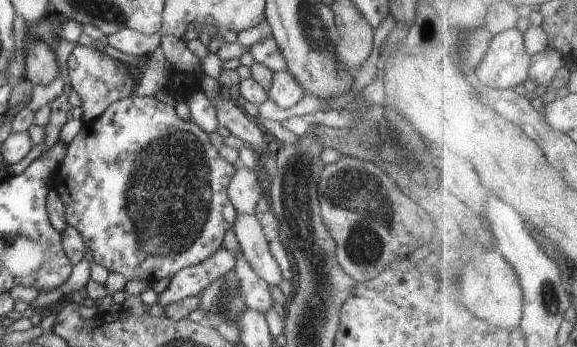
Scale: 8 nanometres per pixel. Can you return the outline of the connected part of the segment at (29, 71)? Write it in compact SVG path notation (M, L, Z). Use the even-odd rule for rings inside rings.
M34 42L26 50L25 76L33 85L50 84L58 76L58 58L46 42Z

